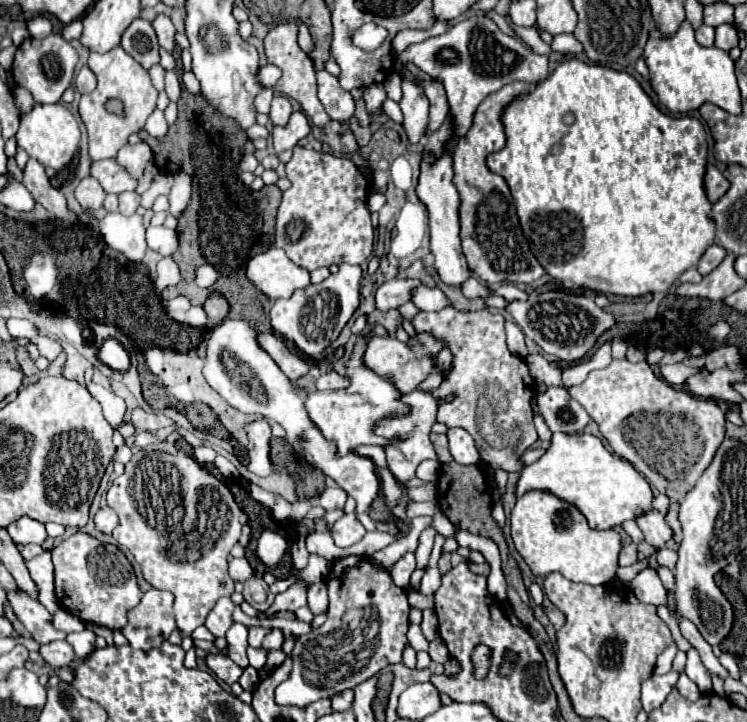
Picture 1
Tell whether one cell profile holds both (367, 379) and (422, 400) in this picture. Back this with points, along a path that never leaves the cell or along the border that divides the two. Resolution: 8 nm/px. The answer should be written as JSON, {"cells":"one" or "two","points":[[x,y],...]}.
{"cells":"two","points":[[377,425],[382,420],[386,420],[392,416],[410,416],[412,414],[411,406],[404,402],[403,395]]}

